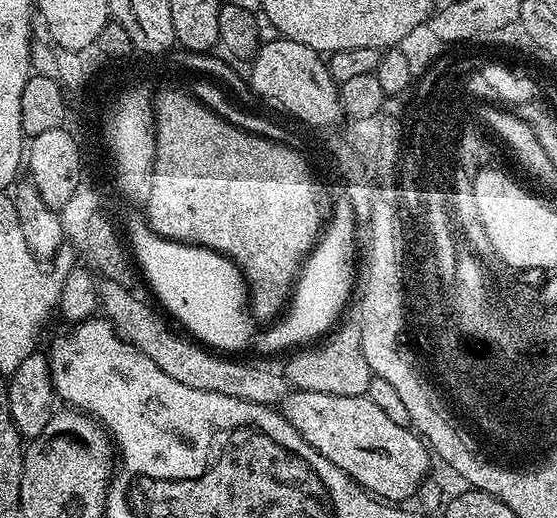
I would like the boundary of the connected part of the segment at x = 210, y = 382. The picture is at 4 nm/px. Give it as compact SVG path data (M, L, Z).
M100 281L98 305L101 307L102 317L118 330L126 342L145 352L145 356L149 356L149 360L153 360L153 364L157 364L157 368L165 372L165 376L173 376L177 384L189 384L189 388L201 388L201 392L221 392L221 396L233 396L237 400L249 400L253 404L262 406L274 407L287 397L289 393L287 379L278 369L266 370L263 366L234 362L231 359L234 357L220 356L204 348L198 341L188 340L182 333L174 334L167 327L168 319L158 309L155 311L153 307L146 306L137 295L130 294L131 292L128 287L121 284Z

